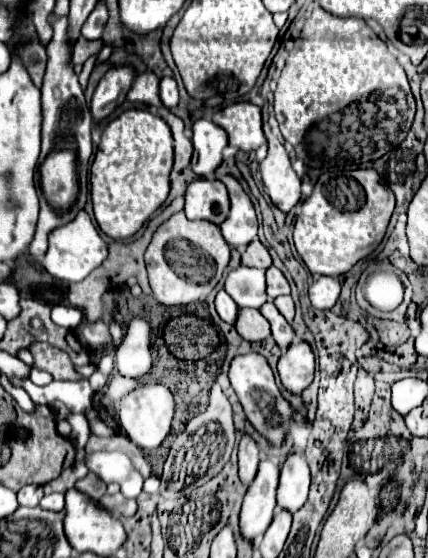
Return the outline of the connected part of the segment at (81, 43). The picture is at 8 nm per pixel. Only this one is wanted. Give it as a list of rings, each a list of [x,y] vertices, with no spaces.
[[[80,38],[78,40],[78,46],[74,46],[74,64],[84,64],[88,58],[96,56],[100,50],[102,50],[104,42],[102,40],[86,40],[86,38]]]

